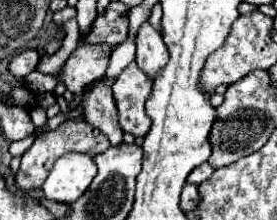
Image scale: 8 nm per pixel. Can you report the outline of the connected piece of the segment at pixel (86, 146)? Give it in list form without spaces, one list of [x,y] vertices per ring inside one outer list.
[[[72,117],[68,121],[64,121],[58,129],[48,129],[44,131],[42,135],[38,135],[38,139],[34,141],[34,145],[22,155],[22,163],[20,163],[20,169],[16,173],[16,185],[22,189],[22,191],[28,191],[28,189],[38,189],[42,187],[44,179],[48,177],[54,161],[58,157],[62,157],[64,153],[70,153],[70,151],[76,151],[76,153],[90,153],[90,155],[98,155],[102,151],[106,151],[110,147],[110,141],[100,133],[100,129],[88,125],[84,121],[84,117]]]

